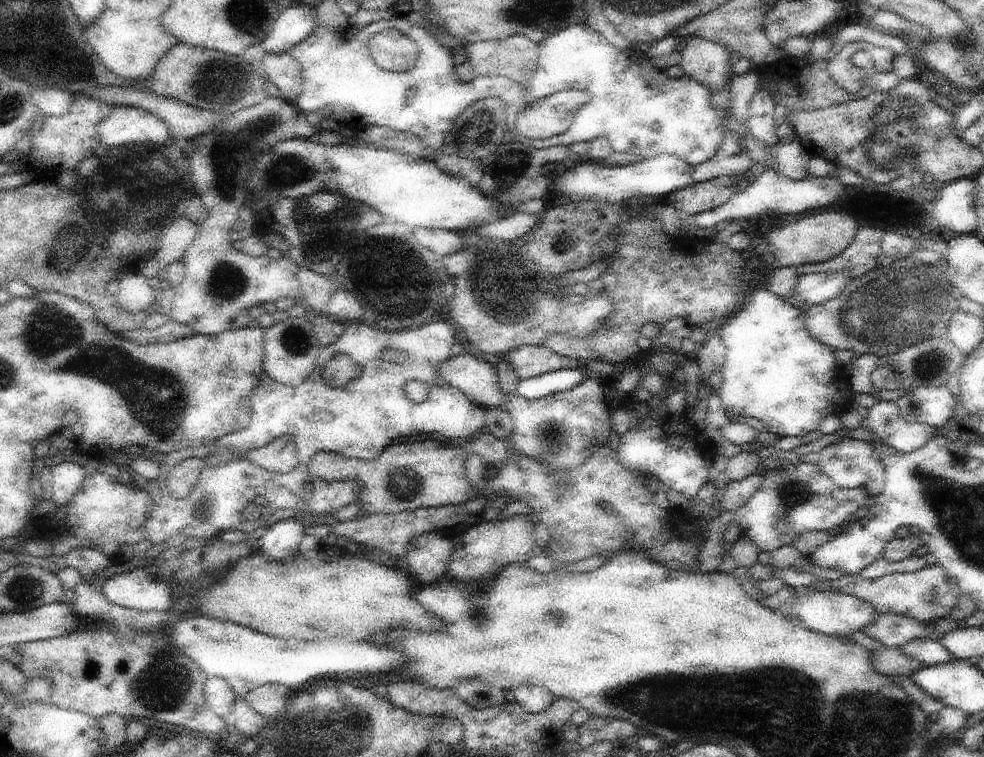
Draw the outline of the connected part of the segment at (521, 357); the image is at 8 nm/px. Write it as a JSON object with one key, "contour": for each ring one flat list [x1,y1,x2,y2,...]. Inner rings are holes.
{"contour":[[524,345,507,355,508,362,520,380,555,371,558,369,576,369,576,362,560,356,542,345]]}

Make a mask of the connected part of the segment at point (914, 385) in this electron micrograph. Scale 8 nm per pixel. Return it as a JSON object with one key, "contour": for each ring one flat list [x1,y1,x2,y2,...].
{"contour":[[932,336,908,345,900,352,891,355,884,355,880,358,879,365,871,374,873,386,882,390,909,390,940,385,946,386,948,378,953,374,961,372,966,364,967,356,947,337]]}

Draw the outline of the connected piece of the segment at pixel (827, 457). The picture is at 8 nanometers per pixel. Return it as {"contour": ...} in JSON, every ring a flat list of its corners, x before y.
{"contour":[[843,437,838,443,824,447,820,452,819,465,822,472,829,476,839,487,866,489,870,497,876,498,885,487,886,469,880,453,869,441,857,440,854,437]]}

